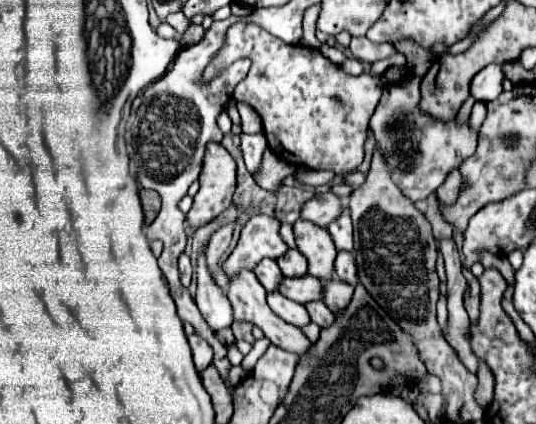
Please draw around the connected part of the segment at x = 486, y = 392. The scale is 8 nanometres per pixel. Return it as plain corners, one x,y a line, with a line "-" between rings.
480,361
480,369
478,369
478,389
476,389
476,401
482,407
488,407
494,399
494,375
490,371
490,367

